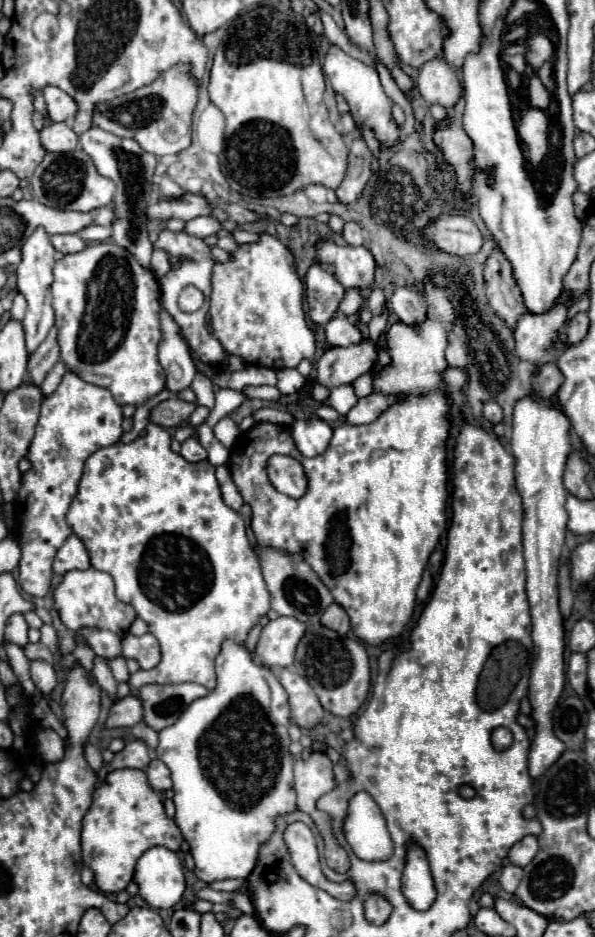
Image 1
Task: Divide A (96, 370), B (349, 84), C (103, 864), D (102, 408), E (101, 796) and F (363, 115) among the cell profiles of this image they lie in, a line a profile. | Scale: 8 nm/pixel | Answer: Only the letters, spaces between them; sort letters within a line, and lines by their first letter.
A
B F
C E
D

